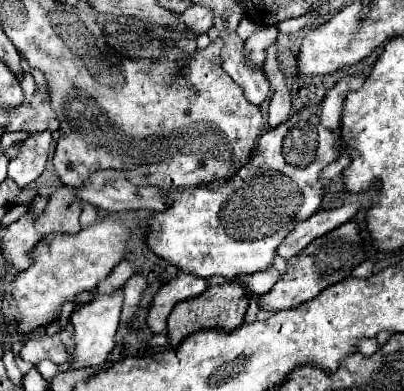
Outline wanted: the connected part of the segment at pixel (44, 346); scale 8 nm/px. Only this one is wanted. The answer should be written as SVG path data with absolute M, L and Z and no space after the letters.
M71 323L61 329L55 335L33 335L27 339L27 343L21 349L21 357L33 365L37 365L43 359L49 359L53 363L67 363L69 361L69 347L73 345L71 341L73 327Z

